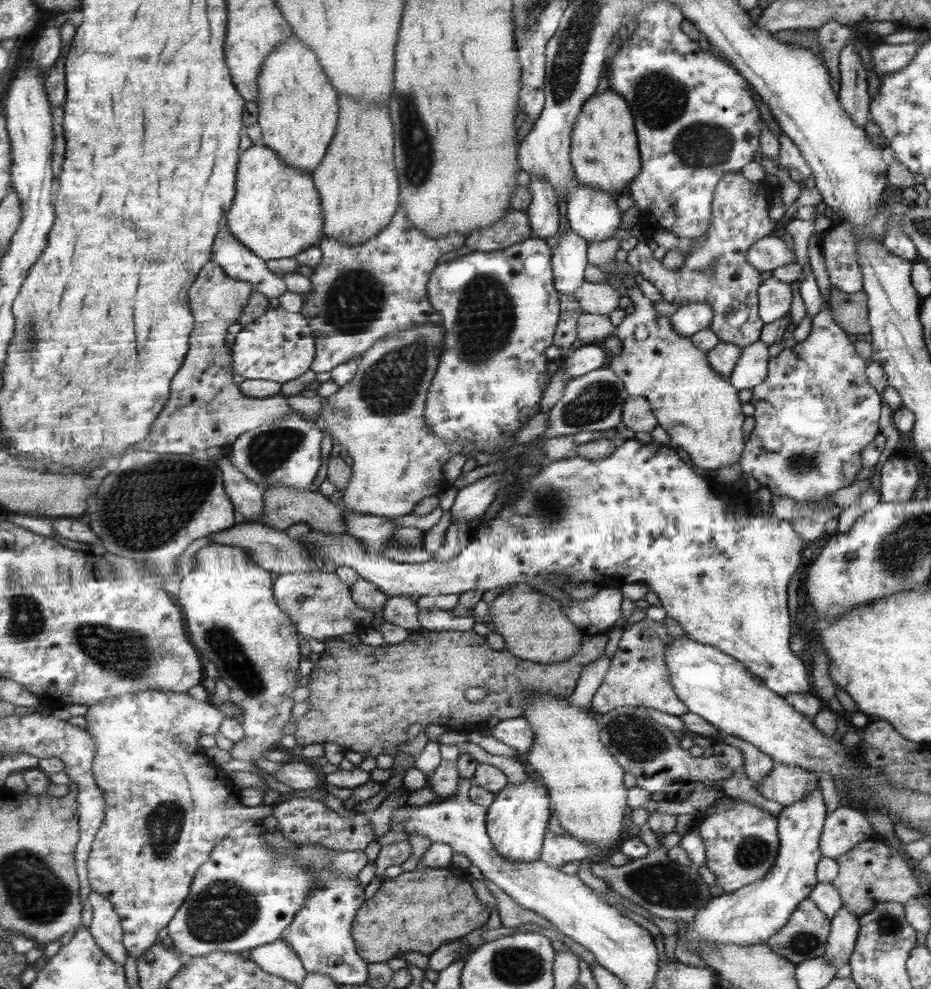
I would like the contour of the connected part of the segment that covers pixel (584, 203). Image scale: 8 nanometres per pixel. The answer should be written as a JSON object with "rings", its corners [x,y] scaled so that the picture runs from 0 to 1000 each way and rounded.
{"rings":[[[619,186],[608,204],[611,231],[627,245],[656,241],[667,230],[667,216],[654,194]]]}

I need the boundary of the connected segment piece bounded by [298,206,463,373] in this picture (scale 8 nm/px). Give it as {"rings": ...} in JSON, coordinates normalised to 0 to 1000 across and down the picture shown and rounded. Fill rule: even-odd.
{"rings":[[[430,208],[423,214],[419,225],[406,238],[390,247],[376,249],[350,239],[345,240],[342,248],[345,261],[343,267],[335,271],[337,276],[331,280],[334,291],[322,298],[324,308],[320,313],[330,325],[338,348],[338,358],[332,375],[338,377],[357,375],[358,372],[391,359],[411,340],[454,329],[465,315],[465,308],[462,307],[460,298],[462,275],[467,271],[467,265],[474,257],[484,255],[495,247],[497,241],[491,237],[478,241],[458,239],[456,235],[440,226]]]}

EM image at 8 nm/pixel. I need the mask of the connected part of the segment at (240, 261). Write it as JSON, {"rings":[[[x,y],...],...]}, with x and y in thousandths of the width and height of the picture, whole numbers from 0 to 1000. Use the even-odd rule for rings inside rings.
{"rings":[[[240,224],[235,232],[228,264],[242,272],[242,275],[255,283],[270,286],[272,295],[277,295],[288,303],[288,311],[299,311],[298,300],[307,293],[306,284],[286,270],[281,260],[274,259],[265,248]]]}

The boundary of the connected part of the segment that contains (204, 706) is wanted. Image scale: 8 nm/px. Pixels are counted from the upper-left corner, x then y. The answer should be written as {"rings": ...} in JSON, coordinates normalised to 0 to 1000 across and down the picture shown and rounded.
{"rings":[[[140,700],[135,703],[107,708],[103,713],[95,715],[91,726],[93,730],[92,737],[101,744],[103,752],[105,752],[100,781],[103,792],[106,797],[110,797],[113,812],[115,812],[113,829],[111,829],[110,837],[104,841],[104,847],[97,863],[95,873],[96,893],[98,893],[100,901],[107,902],[124,915],[124,920],[128,923],[133,938],[133,957],[136,959],[137,965],[149,972],[169,952],[171,940],[182,936],[188,923],[200,912],[200,908],[205,904],[205,897],[209,891],[209,886],[213,885],[214,878],[222,873],[231,857],[234,857],[240,849],[247,846],[248,840],[257,836],[257,833],[263,833],[272,830],[273,827],[281,826],[287,817],[260,814],[257,809],[257,799],[248,793],[247,784],[232,775],[229,768],[220,763],[218,756],[214,754],[214,746],[220,744],[220,742],[236,740],[237,733],[243,726],[243,721],[226,710],[216,710],[207,706],[202,700]]]}

